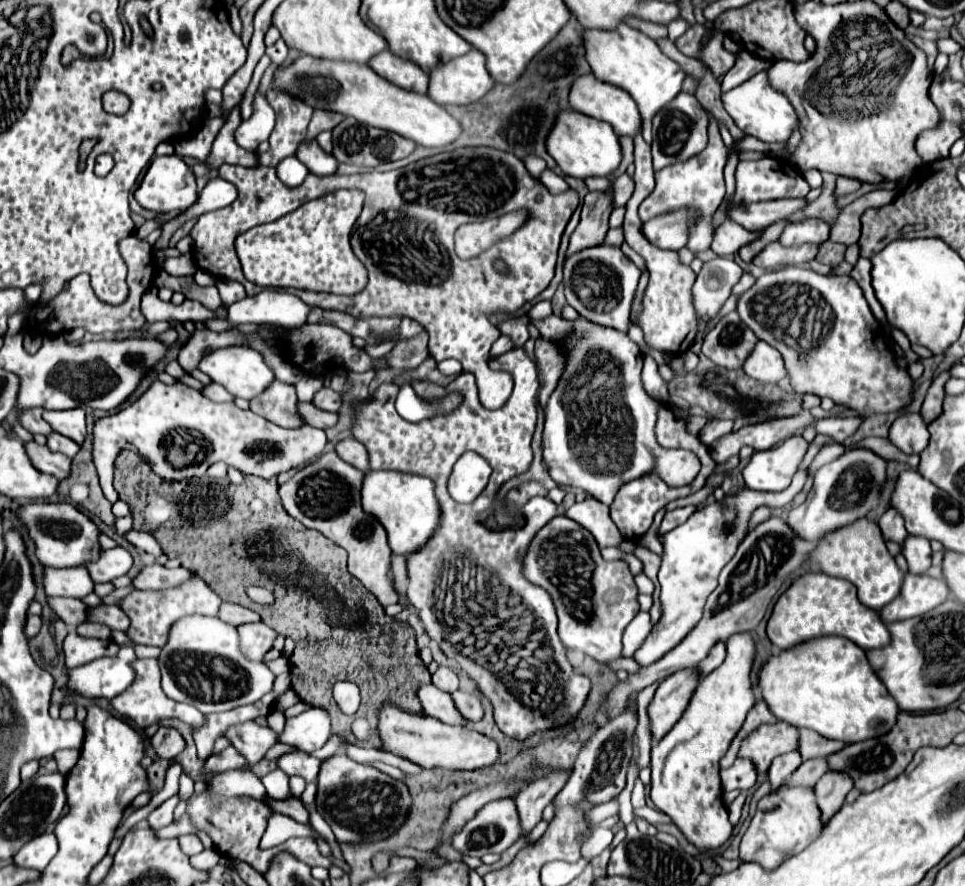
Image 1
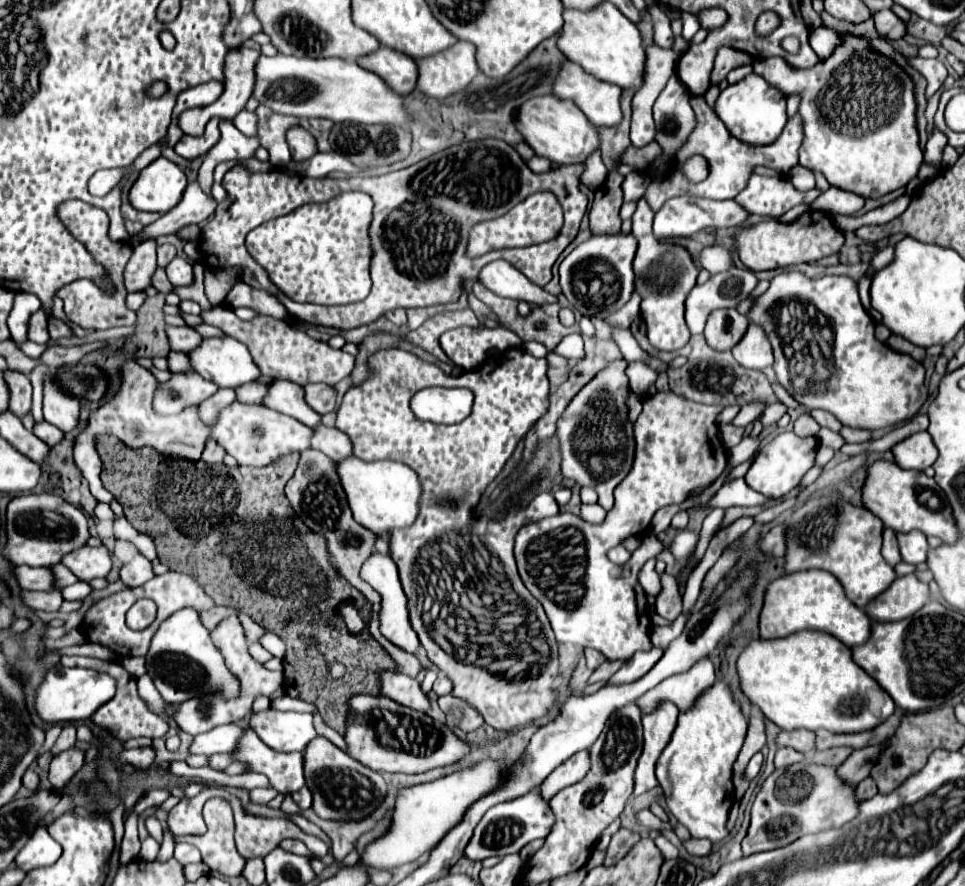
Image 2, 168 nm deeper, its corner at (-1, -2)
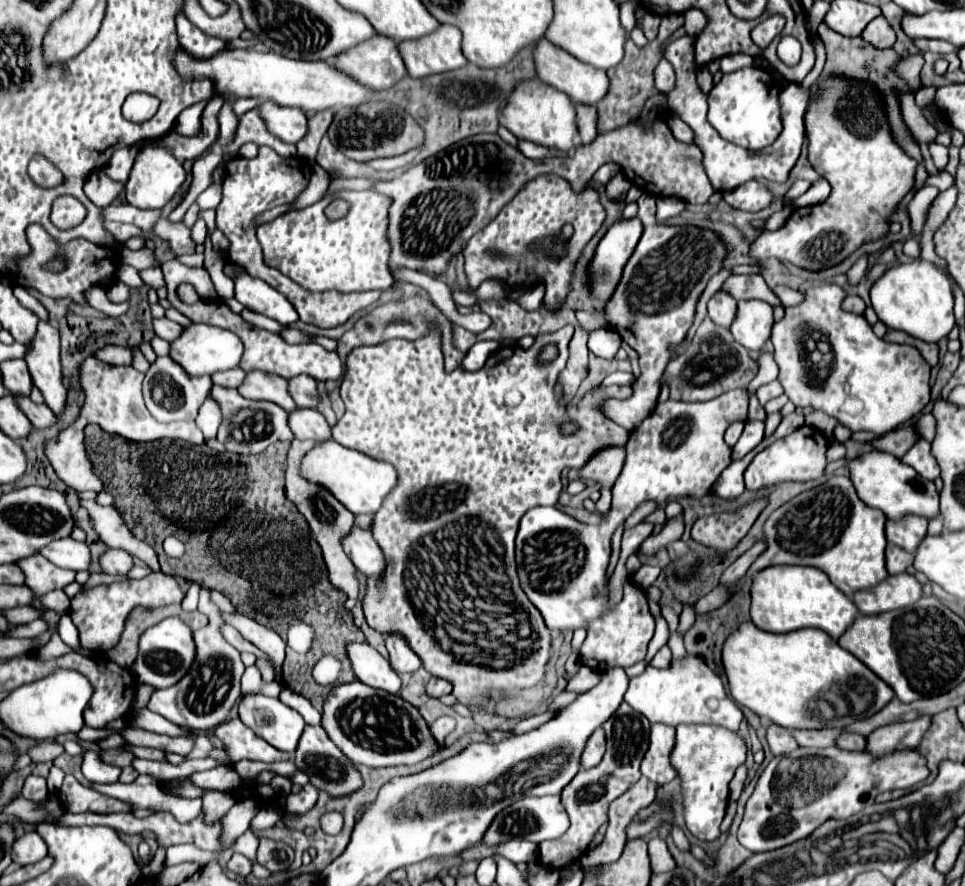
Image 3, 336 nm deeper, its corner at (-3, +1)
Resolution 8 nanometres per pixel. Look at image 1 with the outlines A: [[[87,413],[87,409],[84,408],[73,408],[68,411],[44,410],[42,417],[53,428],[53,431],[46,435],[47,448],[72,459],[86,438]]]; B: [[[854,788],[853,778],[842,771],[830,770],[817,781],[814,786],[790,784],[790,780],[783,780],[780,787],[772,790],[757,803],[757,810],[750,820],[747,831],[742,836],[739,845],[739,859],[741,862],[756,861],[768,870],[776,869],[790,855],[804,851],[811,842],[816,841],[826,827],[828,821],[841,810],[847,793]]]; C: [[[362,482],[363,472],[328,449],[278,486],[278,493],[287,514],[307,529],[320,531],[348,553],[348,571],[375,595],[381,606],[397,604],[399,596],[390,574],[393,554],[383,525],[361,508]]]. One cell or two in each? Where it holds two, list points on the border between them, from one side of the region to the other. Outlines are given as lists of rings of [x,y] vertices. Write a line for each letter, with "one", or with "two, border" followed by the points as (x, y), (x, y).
A: two, border (53, 431), (55, 430), (79, 444)
B: two, border (814, 786), (816, 803), (821, 813), (821, 818), (826, 823)
C: one

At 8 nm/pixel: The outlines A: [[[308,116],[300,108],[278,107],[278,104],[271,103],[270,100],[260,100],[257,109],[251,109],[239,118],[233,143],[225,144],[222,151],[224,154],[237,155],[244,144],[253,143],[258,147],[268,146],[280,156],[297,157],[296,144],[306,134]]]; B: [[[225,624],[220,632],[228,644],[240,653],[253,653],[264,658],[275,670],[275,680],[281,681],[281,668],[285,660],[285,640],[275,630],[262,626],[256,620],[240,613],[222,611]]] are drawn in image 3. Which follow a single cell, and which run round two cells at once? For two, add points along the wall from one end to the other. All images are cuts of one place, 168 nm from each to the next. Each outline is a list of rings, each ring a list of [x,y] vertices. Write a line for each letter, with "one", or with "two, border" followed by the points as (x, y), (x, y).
A: two, border (257, 108), (258, 114), (269, 131), (283, 141), (295, 145)
B: two, border (225, 624), (233, 626), (255, 645), (271, 661), (273, 666)

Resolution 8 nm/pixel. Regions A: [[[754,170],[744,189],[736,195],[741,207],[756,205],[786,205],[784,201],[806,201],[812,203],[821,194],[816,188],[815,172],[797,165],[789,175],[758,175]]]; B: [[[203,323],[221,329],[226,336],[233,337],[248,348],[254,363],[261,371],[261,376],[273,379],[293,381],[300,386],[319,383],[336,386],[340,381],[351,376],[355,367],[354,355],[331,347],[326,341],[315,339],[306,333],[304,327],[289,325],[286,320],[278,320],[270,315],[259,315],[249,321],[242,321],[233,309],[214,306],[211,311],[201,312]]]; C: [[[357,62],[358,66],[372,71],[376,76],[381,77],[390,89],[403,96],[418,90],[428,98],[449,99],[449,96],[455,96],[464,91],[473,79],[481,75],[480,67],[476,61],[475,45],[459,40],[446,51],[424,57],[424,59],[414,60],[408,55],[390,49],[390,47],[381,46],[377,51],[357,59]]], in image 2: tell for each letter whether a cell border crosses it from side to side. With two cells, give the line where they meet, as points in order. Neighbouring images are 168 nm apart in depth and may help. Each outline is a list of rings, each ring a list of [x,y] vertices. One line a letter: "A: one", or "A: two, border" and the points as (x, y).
A: two, border (788, 175), (789, 179), (802, 190), (815, 188)
B: one
C: two, border (416, 60), (418, 71), (415, 84), (416, 89)

